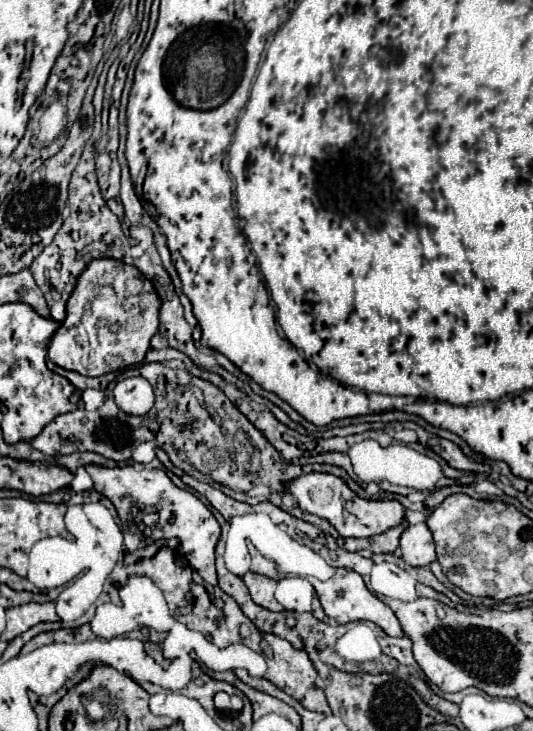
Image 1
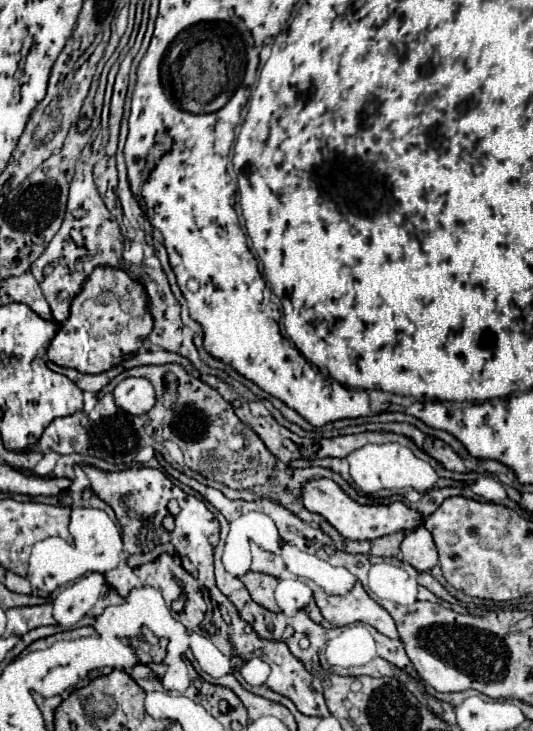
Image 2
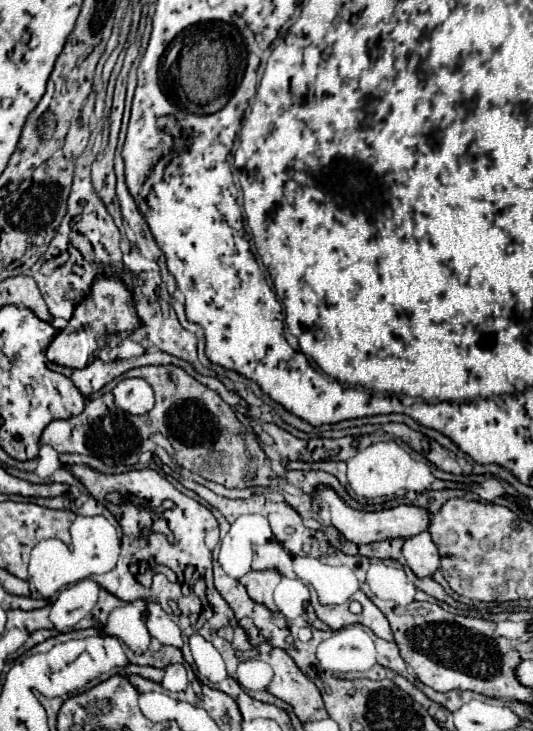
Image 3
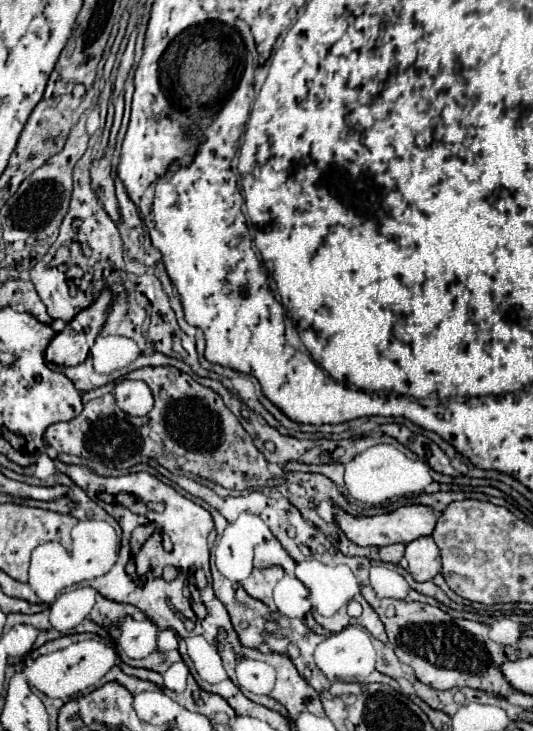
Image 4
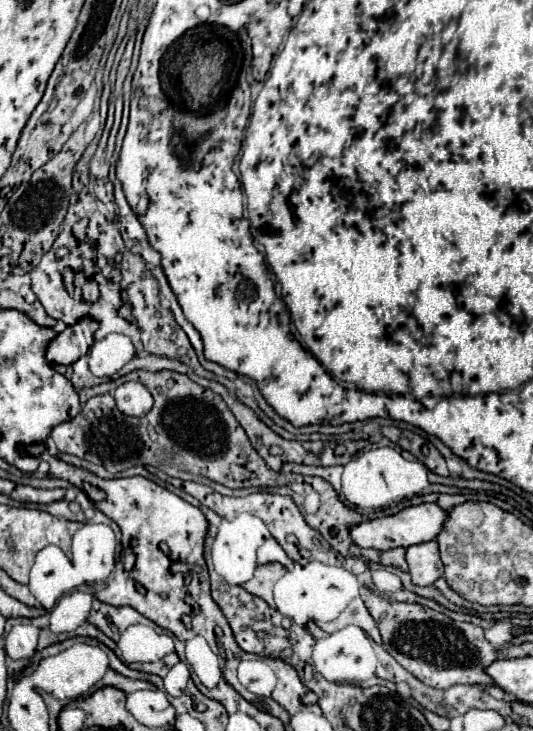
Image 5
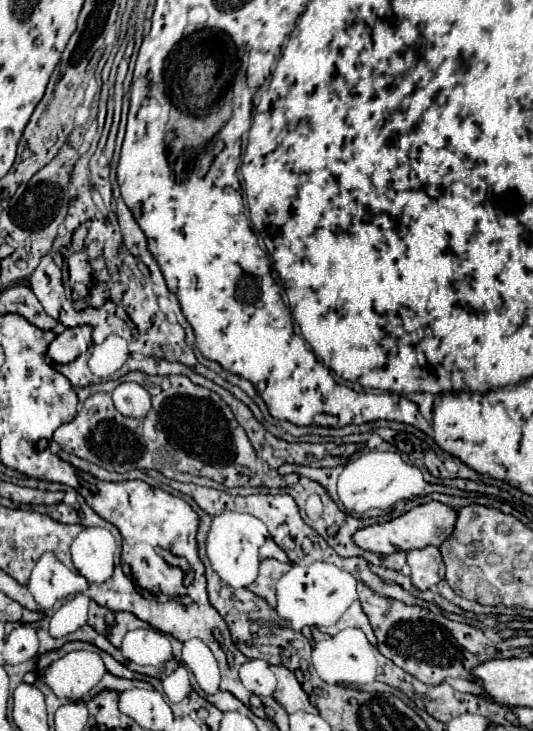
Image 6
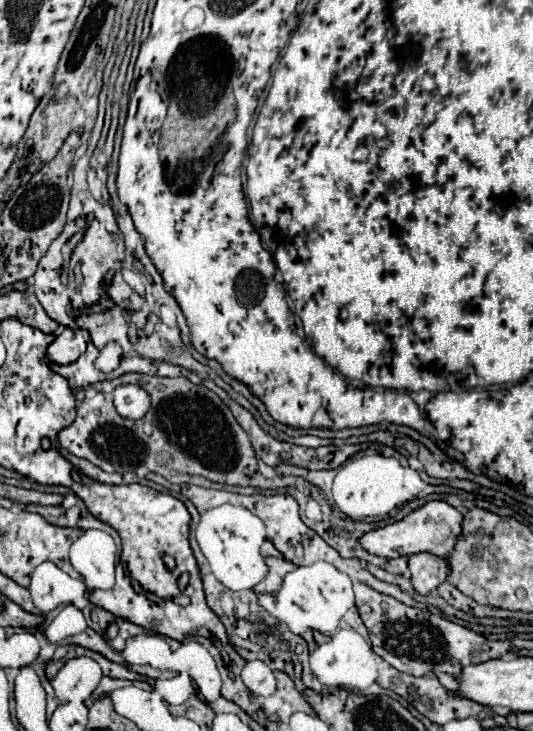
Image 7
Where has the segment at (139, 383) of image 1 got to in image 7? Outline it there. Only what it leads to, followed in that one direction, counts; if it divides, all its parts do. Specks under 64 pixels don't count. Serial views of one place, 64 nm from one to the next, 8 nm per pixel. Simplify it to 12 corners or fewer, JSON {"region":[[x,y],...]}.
{"region":[[126,384],[114,390],[120,416],[140,420],[150,408],[144,388]]}

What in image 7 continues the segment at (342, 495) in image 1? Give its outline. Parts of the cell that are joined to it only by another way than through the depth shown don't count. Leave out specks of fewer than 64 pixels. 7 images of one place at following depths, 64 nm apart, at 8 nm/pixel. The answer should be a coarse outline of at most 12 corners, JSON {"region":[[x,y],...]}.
{"region":[[428,502],[360,544],[376,556],[448,556],[462,512]]}

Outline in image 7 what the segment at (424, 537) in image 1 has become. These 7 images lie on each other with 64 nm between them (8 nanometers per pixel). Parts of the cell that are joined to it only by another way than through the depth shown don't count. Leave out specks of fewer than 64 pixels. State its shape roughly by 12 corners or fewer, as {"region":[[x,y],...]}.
{"region":[[428,552],[410,556],[412,586],[432,594],[448,578],[446,562]]}

